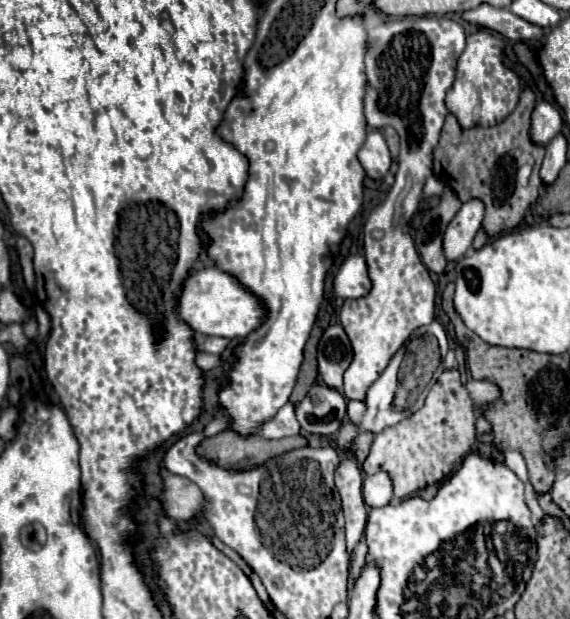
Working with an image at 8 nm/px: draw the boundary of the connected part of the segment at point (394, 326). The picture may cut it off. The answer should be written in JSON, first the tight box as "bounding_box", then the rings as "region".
{"bounding_box":[342,16,466,400],"region":[[[410,16],[402,20],[382,22],[376,28],[368,30],[368,50],[364,56],[366,82],[368,82],[364,94],[364,116],[366,116],[366,124],[374,130],[392,126],[398,132],[400,162],[388,198],[380,208],[374,208],[374,212],[368,216],[368,222],[364,224],[364,252],[366,252],[364,258],[366,258],[372,288],[366,296],[356,300],[344,300],[342,304],[342,326],[354,350],[352,362],[344,372],[344,396],[352,400],[364,400],[364,392],[368,390],[368,384],[372,384],[372,380],[376,380],[376,376],[384,372],[390,358],[402,348],[408,336],[416,328],[426,326],[434,320],[436,288],[416,252],[412,236],[408,234],[408,220],[418,210],[424,182],[432,176],[432,150],[438,144],[438,136],[444,118],[448,114],[444,98],[446,98],[446,90],[452,86],[456,62],[464,50],[464,44],[466,44],[466,36],[462,26],[444,16],[422,16],[422,18]]]}

